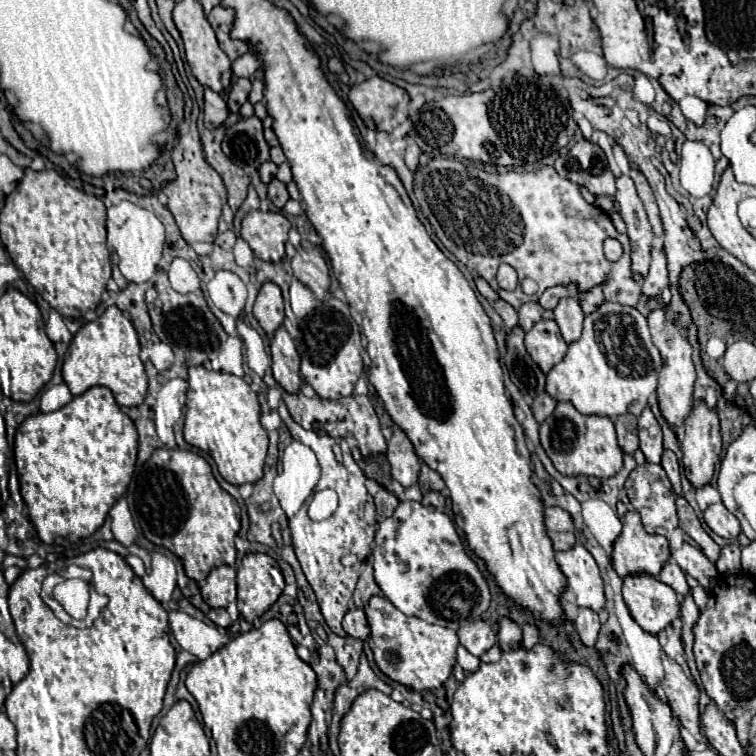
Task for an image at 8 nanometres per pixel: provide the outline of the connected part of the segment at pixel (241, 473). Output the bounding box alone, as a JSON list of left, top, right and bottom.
[184,367,268,483]

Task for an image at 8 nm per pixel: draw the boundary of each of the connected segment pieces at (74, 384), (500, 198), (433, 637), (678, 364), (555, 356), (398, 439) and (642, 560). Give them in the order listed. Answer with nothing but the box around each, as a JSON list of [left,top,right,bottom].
[[62,307,148,407],[414,159,640,309],[364,597,458,691],[648,307,696,429],[526,319,568,373],[386,427,420,487],[612,511,670,579]]

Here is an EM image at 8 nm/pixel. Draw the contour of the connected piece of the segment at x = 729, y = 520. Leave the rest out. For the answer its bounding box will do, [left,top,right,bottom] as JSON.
[704,503,740,539]

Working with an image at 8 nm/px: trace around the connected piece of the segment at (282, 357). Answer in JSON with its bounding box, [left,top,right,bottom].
[270,327,302,395]

